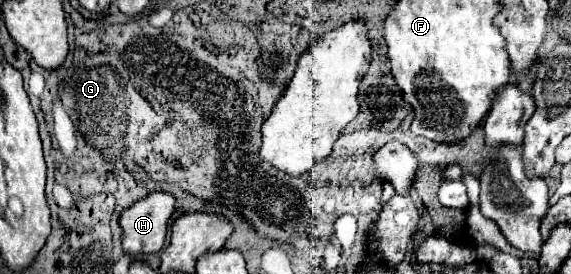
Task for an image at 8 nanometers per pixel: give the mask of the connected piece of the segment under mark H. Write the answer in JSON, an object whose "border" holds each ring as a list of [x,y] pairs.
{"border":[[[151,191],[121,213],[123,249],[129,255],[157,253],[167,235],[167,221],[175,211],[175,197],[165,191]]]}

